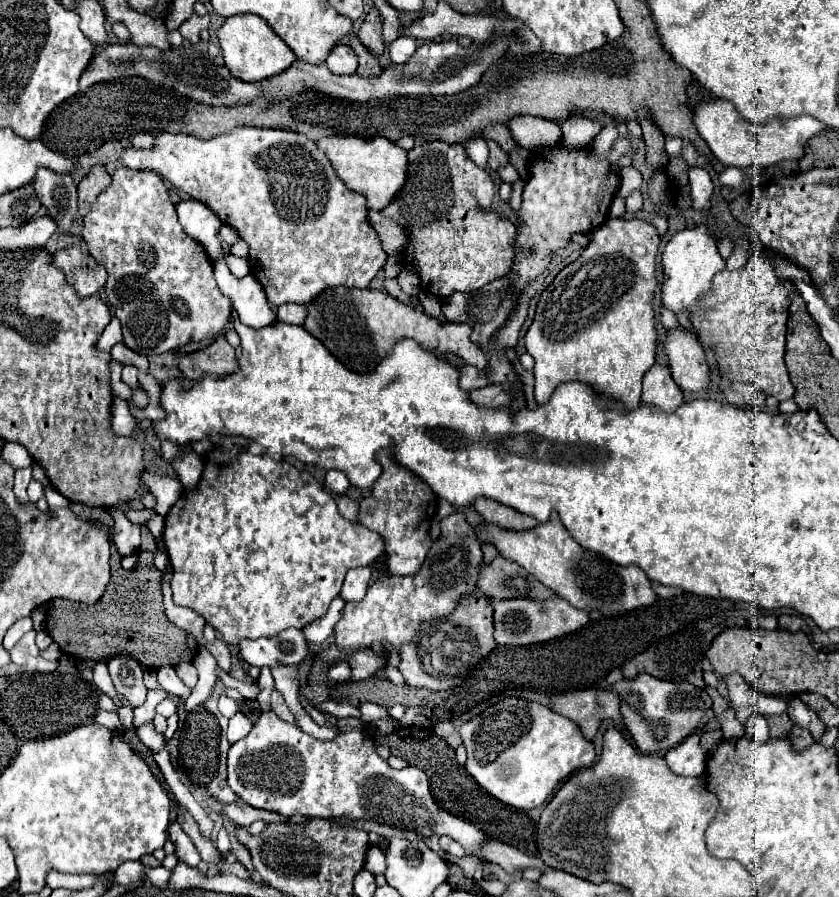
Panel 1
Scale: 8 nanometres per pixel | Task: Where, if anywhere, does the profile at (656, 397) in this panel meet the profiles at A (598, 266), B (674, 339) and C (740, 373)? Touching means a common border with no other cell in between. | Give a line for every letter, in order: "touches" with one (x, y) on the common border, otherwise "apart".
A: touches (642, 380)
B: touches (673, 378)
C: apart

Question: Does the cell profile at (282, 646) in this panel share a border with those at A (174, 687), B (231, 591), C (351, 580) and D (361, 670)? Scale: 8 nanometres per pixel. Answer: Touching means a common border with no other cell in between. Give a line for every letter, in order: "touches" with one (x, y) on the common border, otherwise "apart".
A: apart
B: touches (272, 636)
C: apart
D: apart

